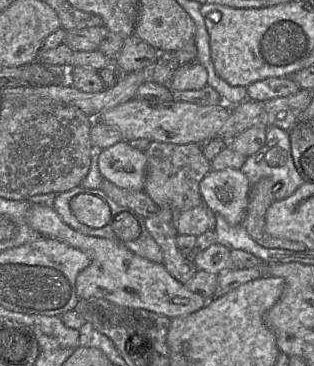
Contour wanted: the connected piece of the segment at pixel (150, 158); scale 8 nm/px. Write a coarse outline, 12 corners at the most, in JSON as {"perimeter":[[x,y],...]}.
{"perimeter":[[152,141],[144,191],[159,208],[203,204],[201,145]]}

